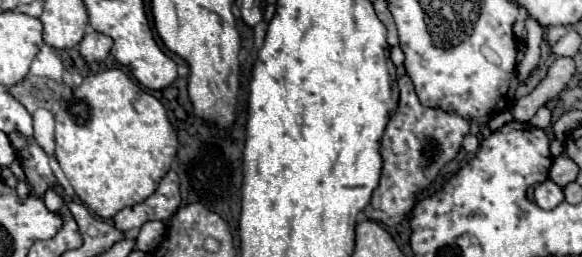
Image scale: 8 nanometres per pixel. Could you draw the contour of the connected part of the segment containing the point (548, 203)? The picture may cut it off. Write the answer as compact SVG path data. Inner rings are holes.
M545 180L543 184L539 184L539 186L535 188L533 200L535 200L535 204L537 204L539 208L543 208L543 210L553 210L555 206L559 206L559 204L565 200L565 196L563 196L561 186L553 184L551 180Z

